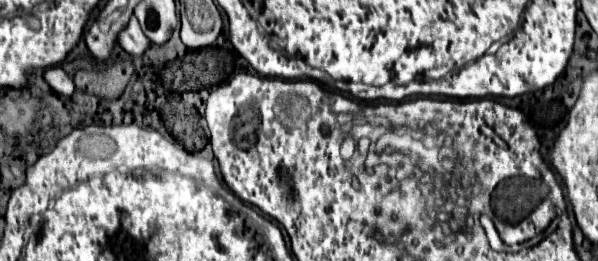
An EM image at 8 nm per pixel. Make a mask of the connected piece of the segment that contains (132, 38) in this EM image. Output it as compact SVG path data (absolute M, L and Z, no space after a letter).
M136 16L130 18L130 22L126 24L126 28L122 28L118 32L118 44L132 56L142 56L144 50L150 46L150 40L144 36Z

